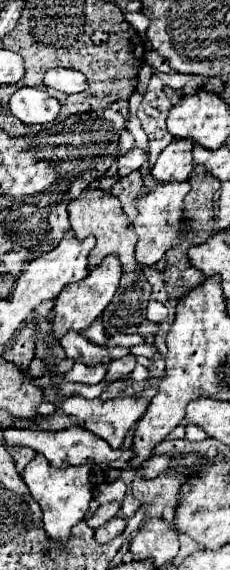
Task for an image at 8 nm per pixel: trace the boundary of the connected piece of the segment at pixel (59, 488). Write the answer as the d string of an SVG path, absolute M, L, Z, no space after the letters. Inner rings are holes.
M36 454L34 460L24 468L22 480L26 482L32 498L40 504L40 508L44 512L44 530L52 540L64 544L72 526L76 526L80 520L84 520L84 516L88 512L88 504L92 500L92 490L94 490L94 486L90 482L90 474L92 474L92 468L88 468L88 466L52 468L48 464L48 460L40 454Z

